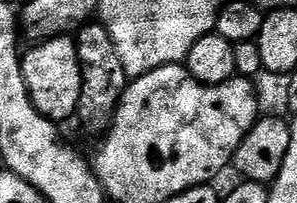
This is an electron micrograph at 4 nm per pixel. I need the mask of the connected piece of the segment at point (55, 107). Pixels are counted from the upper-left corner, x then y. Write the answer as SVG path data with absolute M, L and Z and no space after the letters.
M73 37L50 38L47 42L39 42L29 48L30 51L22 54L22 71L24 72L24 84L30 93L32 104L44 117L49 118L55 124L62 124L65 118L73 119L78 112L80 84L82 83L82 65L76 56Z

